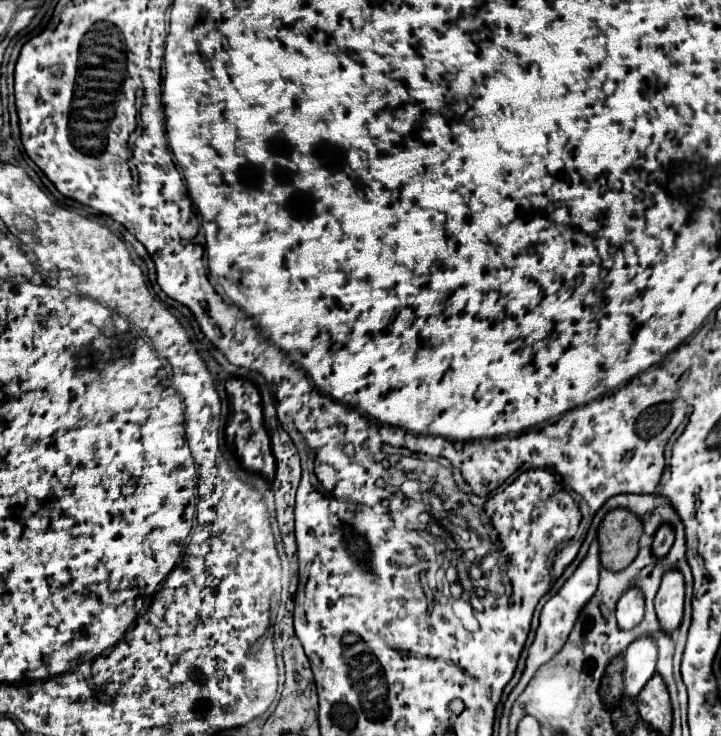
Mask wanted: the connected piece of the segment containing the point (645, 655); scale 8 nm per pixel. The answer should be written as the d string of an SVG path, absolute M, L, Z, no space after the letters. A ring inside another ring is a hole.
M647 635L635 639L627 647L623 655L625 661L623 683L625 683L625 693L631 699L637 699L645 683L655 675L655 659L657 659L657 647L653 639Z

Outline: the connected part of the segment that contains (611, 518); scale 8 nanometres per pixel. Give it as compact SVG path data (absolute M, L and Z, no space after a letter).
M615 509L607 513L597 537L601 565L609 571L627 569L637 557L641 533L643 525L633 513L625 509Z

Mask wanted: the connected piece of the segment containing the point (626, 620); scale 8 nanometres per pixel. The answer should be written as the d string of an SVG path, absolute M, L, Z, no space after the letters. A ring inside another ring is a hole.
M629 589L617 603L617 623L621 631L633 631L643 621L643 595L639 589Z

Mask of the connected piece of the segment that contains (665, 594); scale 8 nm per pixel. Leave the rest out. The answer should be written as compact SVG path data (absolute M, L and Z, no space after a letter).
M679 571L667 573L655 597L655 611L661 623L661 631L669 637L681 627L683 621L683 593L683 575Z

